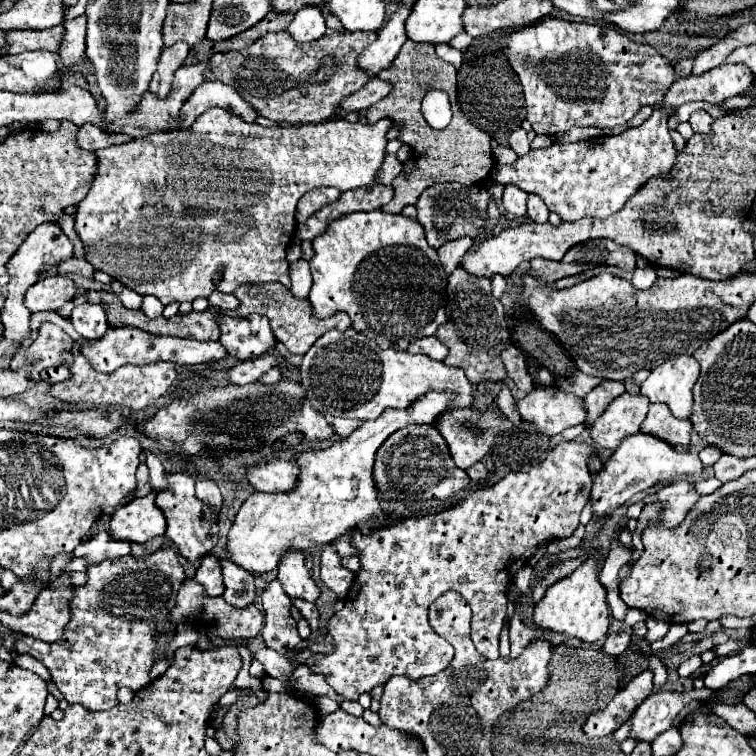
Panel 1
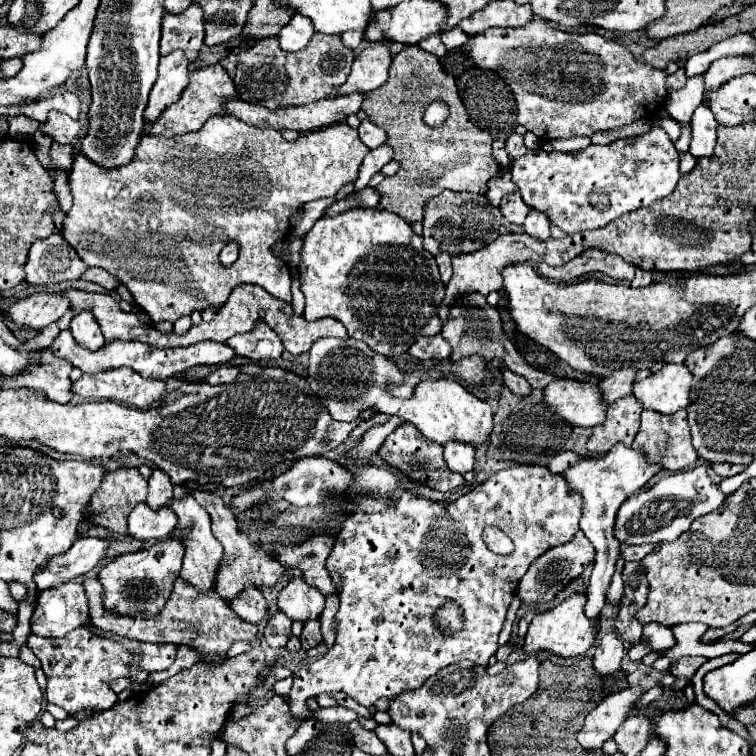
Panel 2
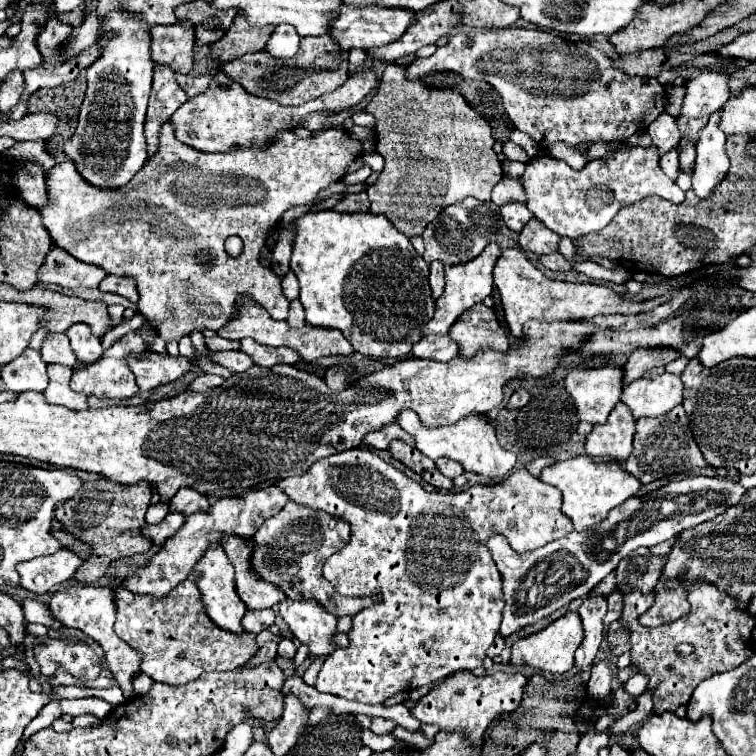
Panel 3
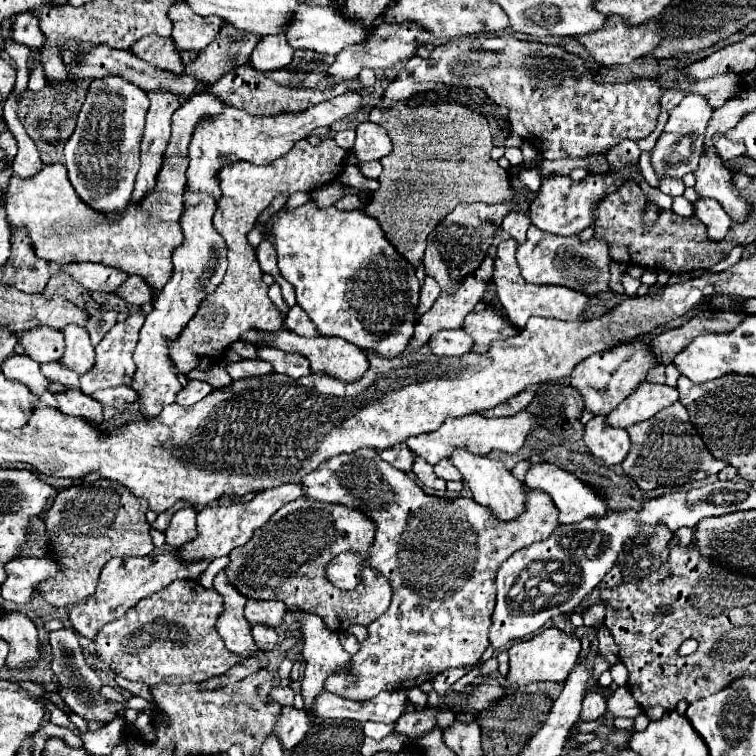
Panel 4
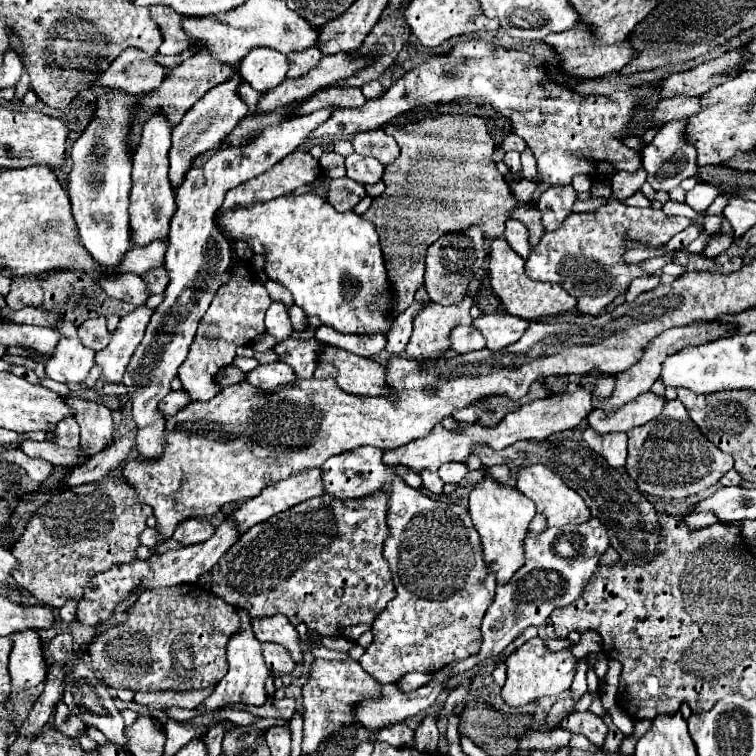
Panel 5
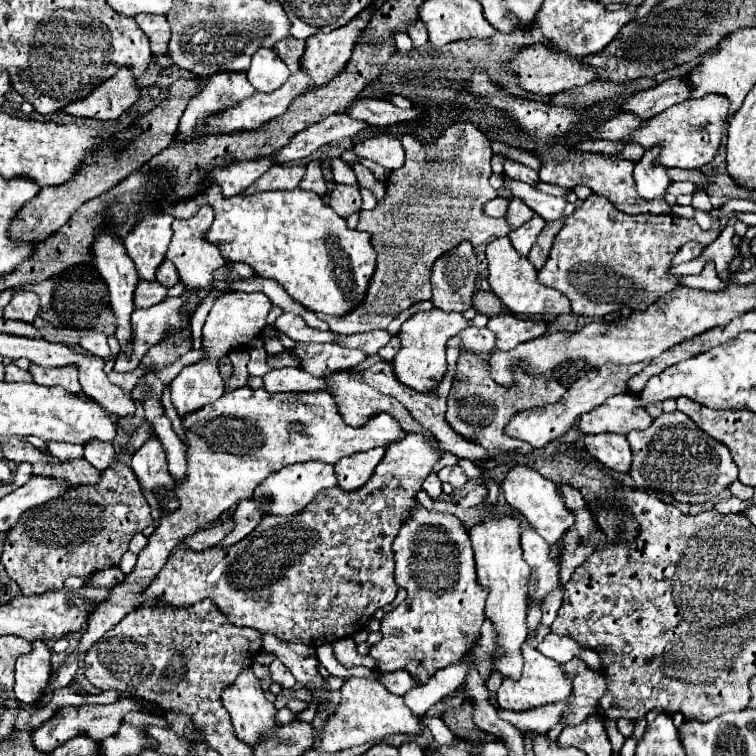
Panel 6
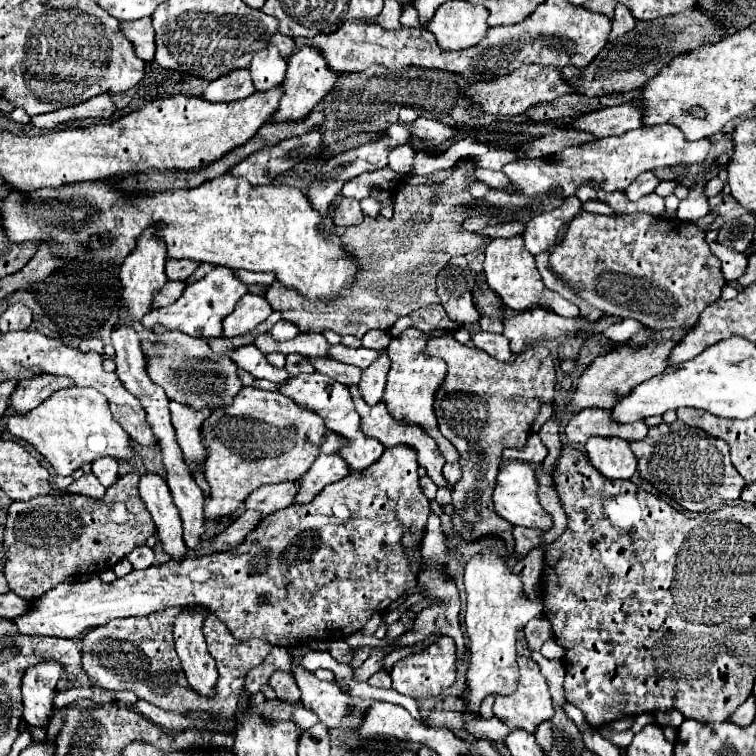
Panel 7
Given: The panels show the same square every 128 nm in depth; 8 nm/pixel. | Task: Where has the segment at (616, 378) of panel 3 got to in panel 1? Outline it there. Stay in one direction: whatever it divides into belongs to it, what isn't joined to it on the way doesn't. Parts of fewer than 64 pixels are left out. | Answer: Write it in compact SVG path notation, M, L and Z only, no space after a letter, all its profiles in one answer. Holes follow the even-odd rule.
M536 388L516 402L516 410L520 418L532 424L542 436L556 436L570 426L584 424L586 420L582 398L558 388Z

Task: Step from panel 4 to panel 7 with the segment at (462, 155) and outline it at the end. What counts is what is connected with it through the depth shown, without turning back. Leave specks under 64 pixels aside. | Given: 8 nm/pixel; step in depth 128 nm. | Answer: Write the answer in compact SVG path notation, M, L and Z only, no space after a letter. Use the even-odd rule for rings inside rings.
M458 160L452 168L450 178L442 184L418 184L400 182L394 192L394 216L376 218L364 216L358 226L348 228L342 234L348 252L354 252L360 260L360 276L356 284L332 302L304 300L298 292L284 288L274 282L268 288L266 300L288 322L294 322L302 332L334 330L336 334L352 334L362 338L368 330L390 330L392 324L418 308L438 304L436 296L436 274L444 264L458 254L470 254L490 242L488 236L464 230L462 224L468 218L470 204L476 200L470 194L470 186L476 182L468 176L476 164L472 160ZM440 192L440 194L438 194Z

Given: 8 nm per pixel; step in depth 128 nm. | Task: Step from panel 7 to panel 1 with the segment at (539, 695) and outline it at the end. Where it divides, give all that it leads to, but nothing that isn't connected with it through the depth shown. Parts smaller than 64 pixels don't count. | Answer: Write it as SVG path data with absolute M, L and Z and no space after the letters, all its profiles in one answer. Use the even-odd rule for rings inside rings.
M592 554L578 570L558 580L556 584L552 584L546 590L544 598L534 608L534 624L542 628L550 628L554 632L566 632L570 636L578 636L584 642L602 640L608 632L610 608L606 602L606 588L598 578L600 562L602 562L602 556Z

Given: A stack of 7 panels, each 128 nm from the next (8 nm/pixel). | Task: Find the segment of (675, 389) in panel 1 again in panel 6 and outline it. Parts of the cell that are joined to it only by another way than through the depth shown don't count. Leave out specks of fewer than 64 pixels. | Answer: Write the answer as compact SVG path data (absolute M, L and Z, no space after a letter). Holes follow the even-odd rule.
M630 392L612 396L600 408L580 418L580 430L584 434L628 434L630 430L646 430L654 418L646 412L646 408L638 406L638 400L640 398Z

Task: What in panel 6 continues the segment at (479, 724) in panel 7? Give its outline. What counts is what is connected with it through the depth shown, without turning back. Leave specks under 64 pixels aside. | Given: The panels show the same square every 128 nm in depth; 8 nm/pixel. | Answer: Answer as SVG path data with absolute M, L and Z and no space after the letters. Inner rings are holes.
M572 696L556 702L556 704L546 704L540 708L532 708L526 712L512 712L512 710L500 710L500 718L514 724L520 732L526 730L536 730L536 732L546 732L550 726L554 726L564 708L568 708L568 702L572 700Z

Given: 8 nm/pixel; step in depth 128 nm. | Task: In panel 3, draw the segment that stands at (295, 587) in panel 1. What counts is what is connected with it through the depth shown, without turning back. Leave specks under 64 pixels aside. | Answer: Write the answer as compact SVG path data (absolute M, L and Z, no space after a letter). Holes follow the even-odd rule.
M282 600L280 614L288 624L290 632L310 646L312 656L328 656L334 648L330 646L336 634L336 616L324 612L316 600Z

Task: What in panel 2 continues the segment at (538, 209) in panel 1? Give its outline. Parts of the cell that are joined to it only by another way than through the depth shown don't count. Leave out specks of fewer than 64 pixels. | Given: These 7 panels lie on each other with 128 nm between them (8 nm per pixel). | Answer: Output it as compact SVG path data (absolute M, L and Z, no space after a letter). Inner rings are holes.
M530 210L526 220L524 220L524 232L538 240L548 240L550 236L550 220L544 216L544 212Z

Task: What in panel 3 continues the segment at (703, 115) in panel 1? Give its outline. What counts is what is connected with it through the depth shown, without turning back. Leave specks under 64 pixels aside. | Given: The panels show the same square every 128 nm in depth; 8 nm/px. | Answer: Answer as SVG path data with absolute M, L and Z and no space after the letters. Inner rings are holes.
M718 112L710 116L708 124L700 130L700 140L696 144L696 168L692 188L700 198L708 198L712 188L726 176L730 160L724 152L726 136L718 128Z

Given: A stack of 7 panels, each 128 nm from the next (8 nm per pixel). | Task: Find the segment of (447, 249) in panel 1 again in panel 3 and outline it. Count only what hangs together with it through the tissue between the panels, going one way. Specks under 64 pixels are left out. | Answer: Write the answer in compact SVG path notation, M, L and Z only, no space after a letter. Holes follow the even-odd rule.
M438 260L430 264L430 286L432 286L434 298L438 298L444 290L444 264Z

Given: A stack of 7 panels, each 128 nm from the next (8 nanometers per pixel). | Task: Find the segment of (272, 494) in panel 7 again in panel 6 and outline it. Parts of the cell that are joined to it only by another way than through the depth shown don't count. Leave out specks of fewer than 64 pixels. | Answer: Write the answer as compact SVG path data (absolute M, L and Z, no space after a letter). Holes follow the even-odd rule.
M248 498L248 500L242 500L240 504L238 504L238 508L236 508L236 512L234 512L234 524L236 524L236 528L216 546L216 548L224 548L224 546L232 546L232 544L238 544L242 538L246 538L256 526L258 526L258 522L262 520L262 512L260 512L260 508L258 508L258 504L254 504L252 502L252 498Z

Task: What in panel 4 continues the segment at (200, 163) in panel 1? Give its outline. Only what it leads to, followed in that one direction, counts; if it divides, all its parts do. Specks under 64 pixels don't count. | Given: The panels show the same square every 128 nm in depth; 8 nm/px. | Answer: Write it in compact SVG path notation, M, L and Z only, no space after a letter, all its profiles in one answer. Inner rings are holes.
M196 94L188 98L172 116L172 136L164 154L164 164L156 176L156 188L146 192L140 202L130 202L116 218L88 208L68 180L64 164L44 166L28 180L10 178L6 188L6 214L12 228L24 226L32 238L36 254L48 262L100 262L128 274L144 278L154 296L164 288L172 276L172 252L184 242L180 232L180 216L184 214L184 188L188 170L188 144L196 122L204 114L220 112L222 104L210 94ZM332 138L322 140L318 146L312 146L308 140L300 140L292 146L290 152L266 166L248 164L246 160L228 162L220 168L220 204L214 212L214 228L226 240L228 246L228 270L222 284L216 292L210 292L200 304L200 312L192 316L188 328L180 332L172 344L172 360L176 362L182 374L198 366L200 356L218 360L228 348L230 342L238 340L240 334L248 328L260 330L280 330L284 326L284 312L280 312L268 298L268 284L262 280L262 270L256 260L256 248L248 242L248 232L254 228L258 214L278 196L292 196L296 192L314 192L316 188L332 182L348 156Z

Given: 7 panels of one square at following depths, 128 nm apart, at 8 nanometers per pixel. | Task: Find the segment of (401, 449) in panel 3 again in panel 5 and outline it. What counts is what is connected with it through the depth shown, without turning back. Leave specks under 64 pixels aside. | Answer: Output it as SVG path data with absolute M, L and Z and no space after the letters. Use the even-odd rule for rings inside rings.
M424 470L422 474L420 474L420 478L422 478L422 484L424 484L424 488L428 488L432 494L442 494L442 486L444 486L444 482L440 480L440 476L436 474L436 472L428 472L428 470Z

